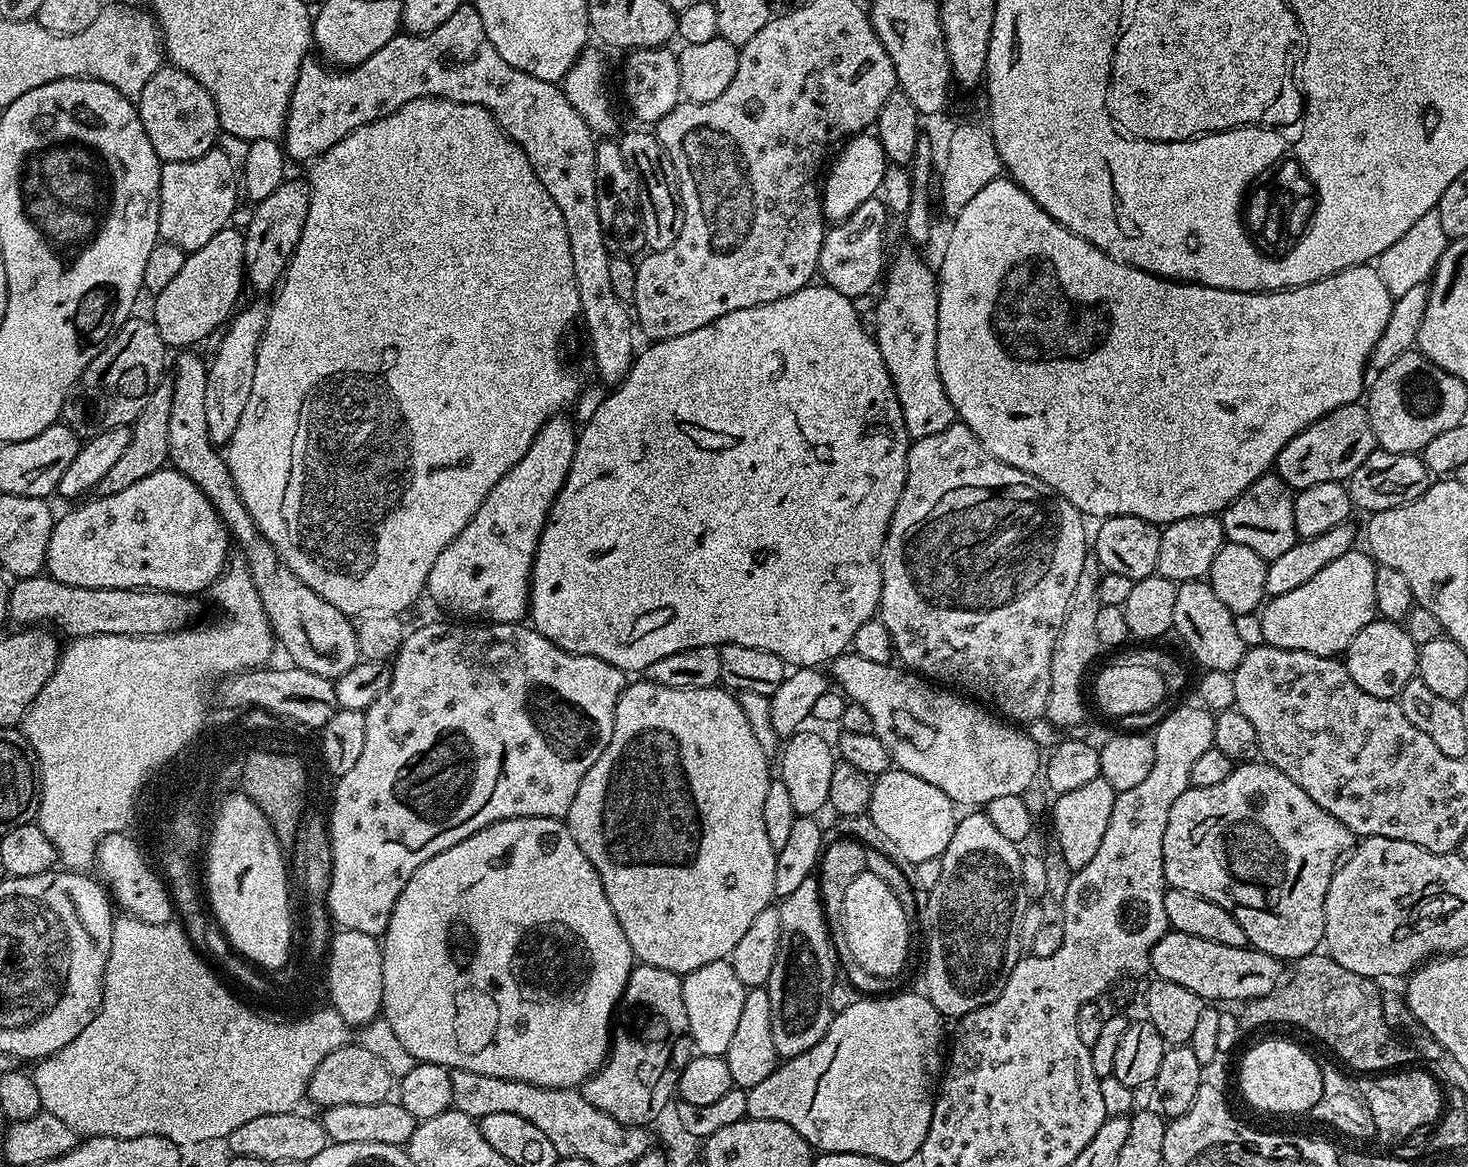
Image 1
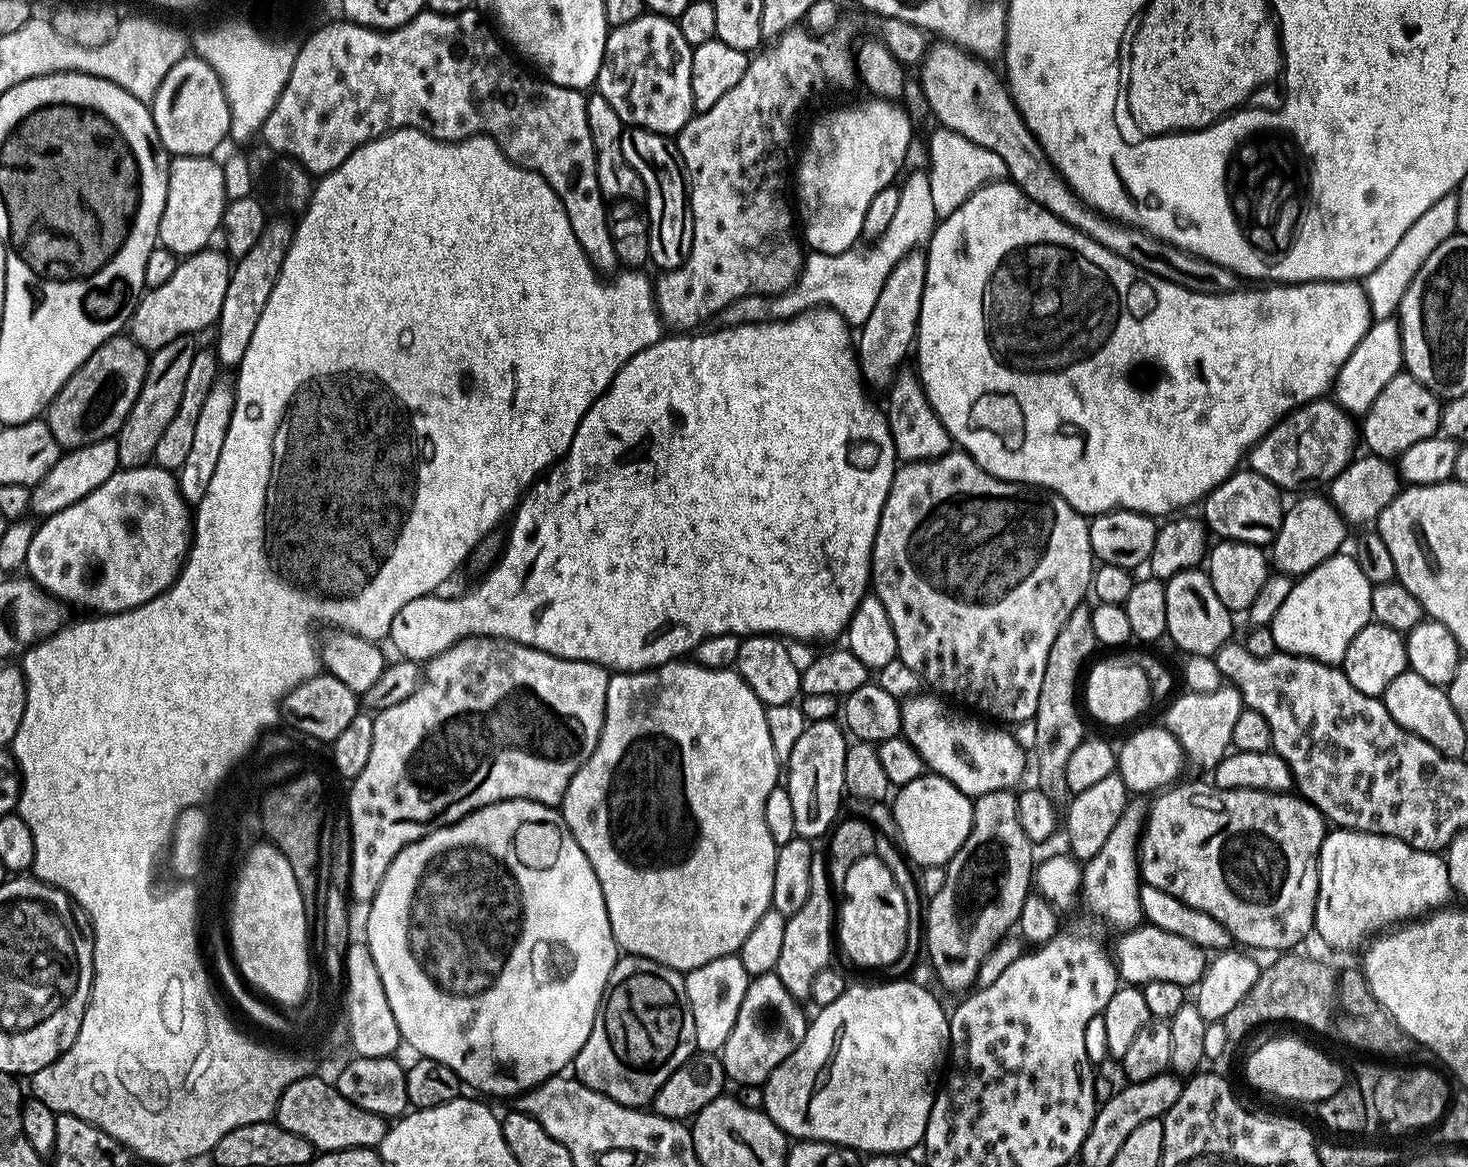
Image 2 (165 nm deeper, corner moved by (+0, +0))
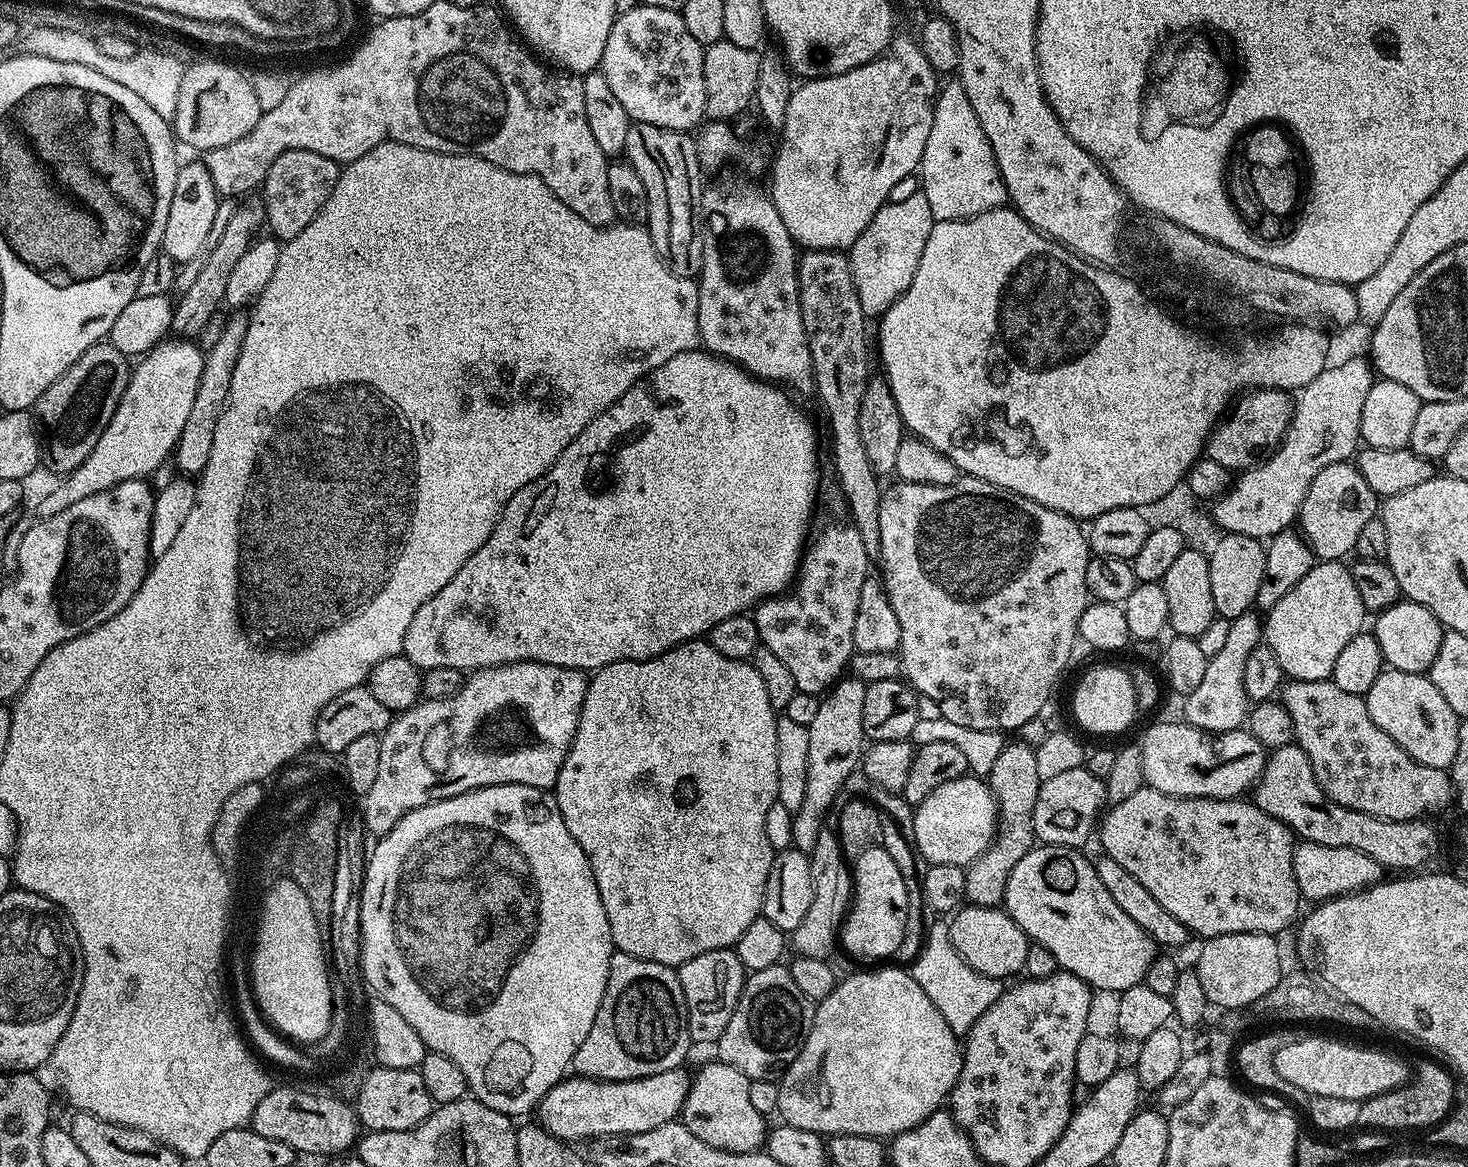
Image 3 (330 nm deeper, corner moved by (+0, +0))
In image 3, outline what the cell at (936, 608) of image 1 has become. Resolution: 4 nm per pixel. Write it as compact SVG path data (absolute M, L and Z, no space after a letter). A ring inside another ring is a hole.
M960 474L954 482L950 482L950 486L903 482L893 485L893 488L885 487L880 498L878 563L884 571L884 592L888 595L890 606L894 608L895 617L898 618L898 630L902 630L898 655L903 679L911 684L925 701L933 700L938 710L936 712L955 725L968 726L973 730L1015 733L1024 727L1026 722L1044 712L1044 703L1051 698L1052 687L1055 686L1056 679L1063 674L1064 667L1072 656L1072 647L1078 644L1078 622L1090 603L1086 586L1086 566L1090 559L1090 549L1085 529L1072 517L1058 510L1050 510L1022 494L1014 494L990 482L982 482L982 478Z

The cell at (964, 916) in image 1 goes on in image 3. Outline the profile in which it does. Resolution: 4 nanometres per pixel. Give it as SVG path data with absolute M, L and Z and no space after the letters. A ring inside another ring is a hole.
M1023 742L1005 743L994 766L988 771L986 783L996 799L998 823L992 844L973 864L966 868L965 901L978 907L994 907L1003 901L1010 870L1022 862L1022 858L1037 843L1034 834L1034 802L1038 802L1038 790L1042 781L1035 761L1036 749Z

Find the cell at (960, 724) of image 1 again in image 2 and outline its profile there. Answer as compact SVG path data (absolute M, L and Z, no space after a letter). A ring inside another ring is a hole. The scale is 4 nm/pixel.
M927 695L912 696L900 705L900 731L910 746L918 750L925 769L954 782L962 794L973 798L994 790L1015 789L1015 784L1024 776L1026 757L1026 751L1019 745L1015 735L1003 727L981 722L975 715L963 716L955 712L951 708L953 705L939 695Z

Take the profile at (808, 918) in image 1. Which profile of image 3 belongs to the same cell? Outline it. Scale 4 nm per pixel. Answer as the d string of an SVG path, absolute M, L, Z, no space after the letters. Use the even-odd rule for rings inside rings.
M824 826L808 857L810 882L814 886L814 898L810 910L806 910L802 922L790 934L790 948L796 956L828 960L831 952L838 948L838 937L845 915L852 902L852 874L849 861L840 845L840 837L831 827Z

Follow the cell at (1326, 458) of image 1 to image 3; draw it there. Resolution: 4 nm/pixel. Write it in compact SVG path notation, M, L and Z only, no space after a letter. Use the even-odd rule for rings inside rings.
M1254 388L1245 391L1208 435L1207 459L1218 462L1218 466L1226 466L1232 474L1259 466L1283 442L1292 421L1293 407L1293 393L1283 388Z

